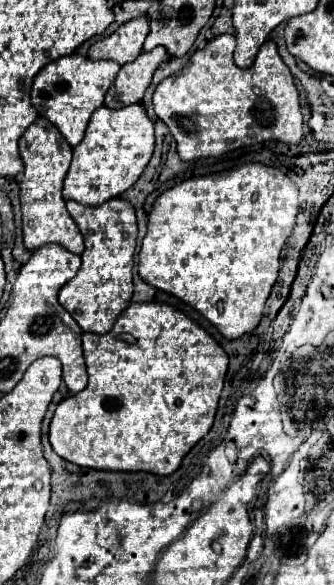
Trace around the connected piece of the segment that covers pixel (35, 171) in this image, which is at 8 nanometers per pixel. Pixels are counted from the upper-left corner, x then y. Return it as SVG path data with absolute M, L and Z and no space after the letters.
M39 117L21 135L19 151L21 151L21 159L25 163L23 179L19 183L25 247L29 251L33 251L47 243L59 243L67 251L81 255L83 253L83 235L77 227L77 223L71 219L71 215L65 207L65 199L61 197L63 179L65 179L65 175L69 171L69 163L71 163L71 145L63 139L63 135L57 131L57 127L49 119Z

